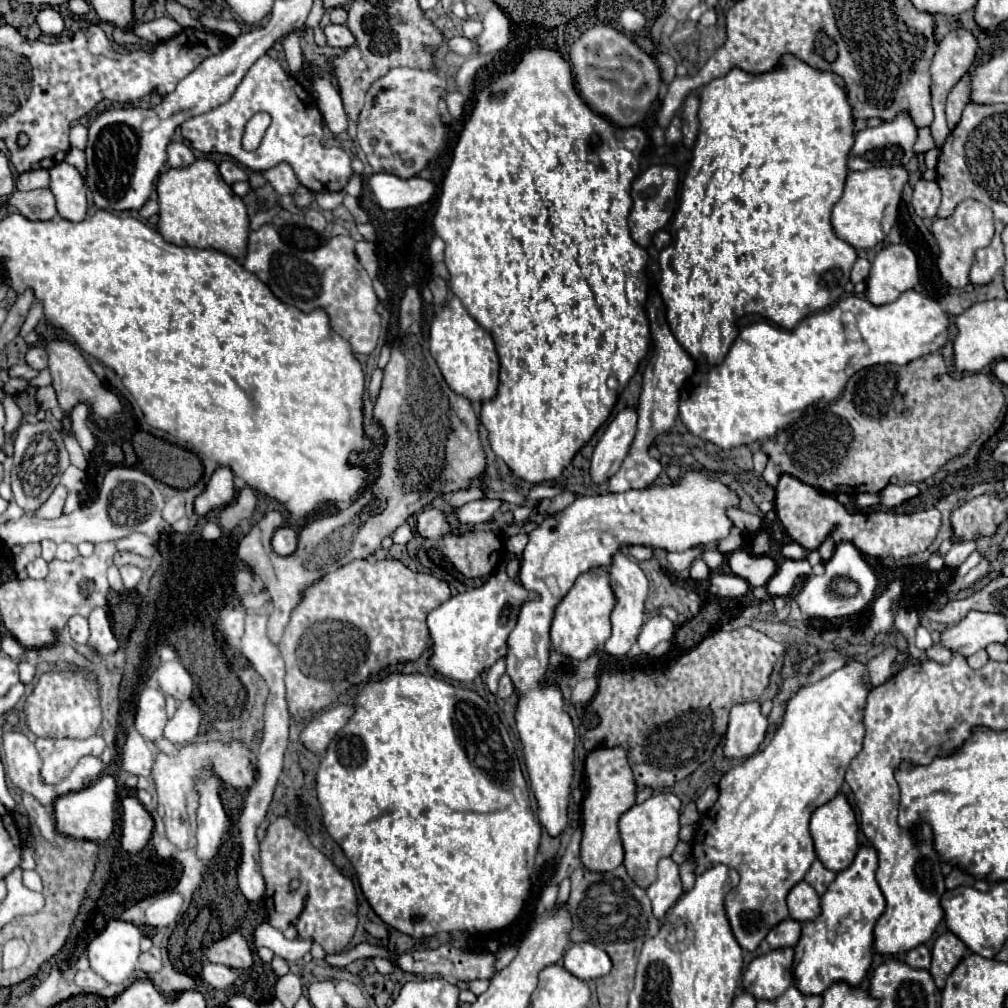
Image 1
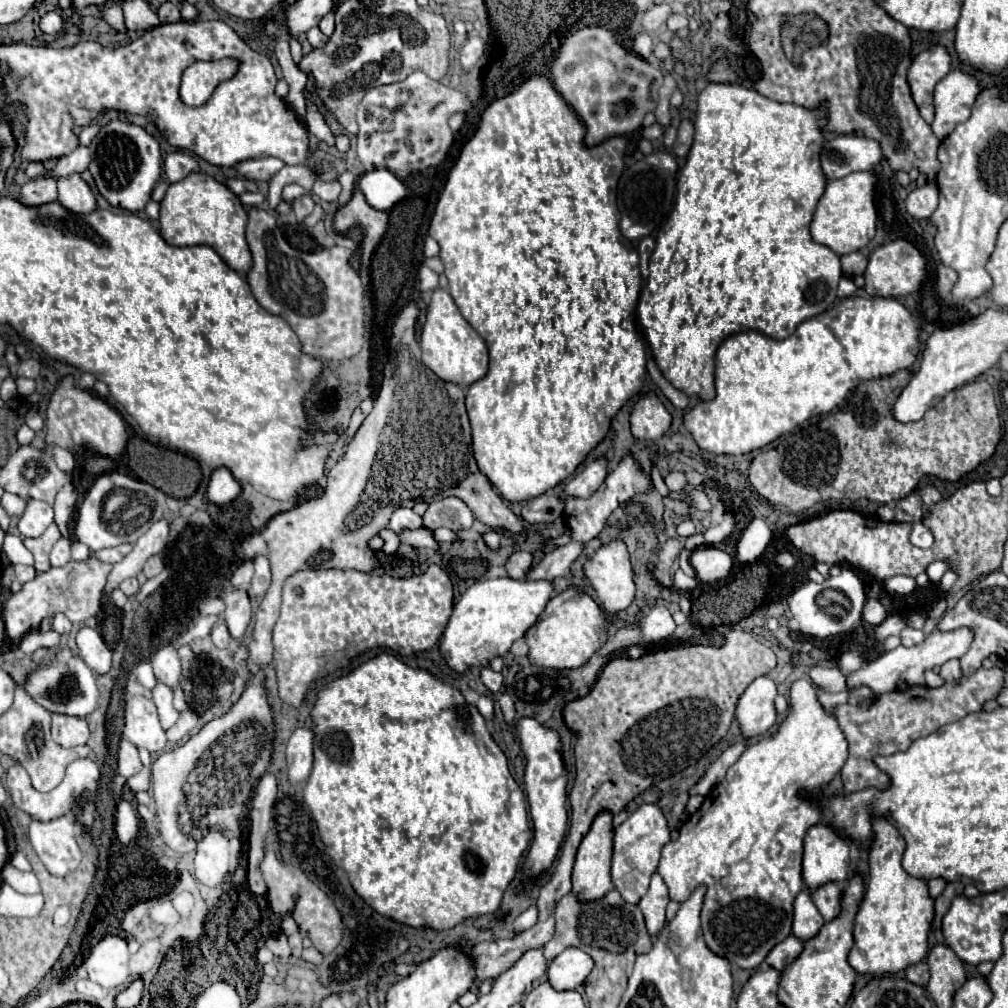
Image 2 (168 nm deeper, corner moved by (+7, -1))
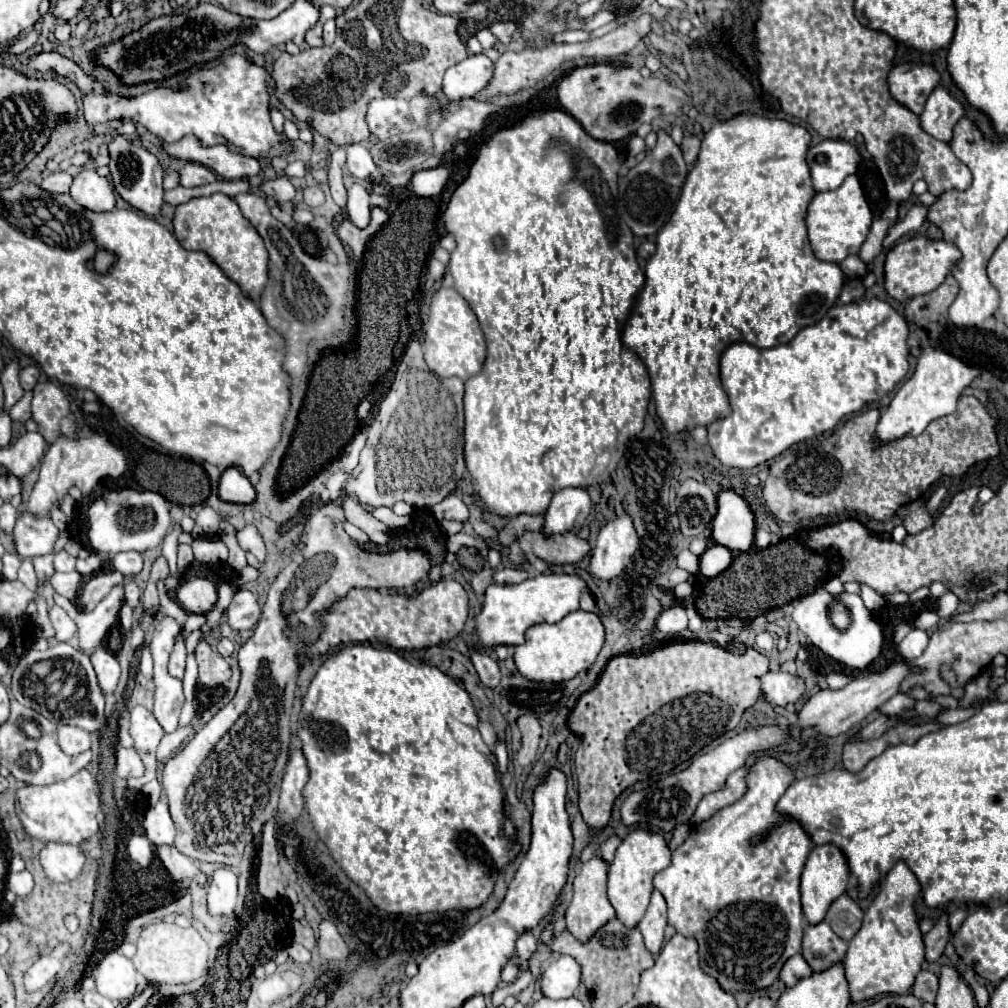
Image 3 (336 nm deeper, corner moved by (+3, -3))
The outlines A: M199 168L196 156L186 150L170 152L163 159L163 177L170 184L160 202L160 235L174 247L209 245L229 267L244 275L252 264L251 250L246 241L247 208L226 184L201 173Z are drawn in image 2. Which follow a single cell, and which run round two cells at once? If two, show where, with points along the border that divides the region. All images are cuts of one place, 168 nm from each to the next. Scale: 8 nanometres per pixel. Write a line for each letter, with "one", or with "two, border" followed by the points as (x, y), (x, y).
A: two, border (199, 172), (189, 172), (183, 178), (170, 183)

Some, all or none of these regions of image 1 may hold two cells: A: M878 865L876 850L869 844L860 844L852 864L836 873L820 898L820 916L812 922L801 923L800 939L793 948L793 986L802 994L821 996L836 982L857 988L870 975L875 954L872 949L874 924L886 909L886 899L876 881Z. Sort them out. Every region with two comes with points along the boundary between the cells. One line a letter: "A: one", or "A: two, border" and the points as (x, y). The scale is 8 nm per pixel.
A: one

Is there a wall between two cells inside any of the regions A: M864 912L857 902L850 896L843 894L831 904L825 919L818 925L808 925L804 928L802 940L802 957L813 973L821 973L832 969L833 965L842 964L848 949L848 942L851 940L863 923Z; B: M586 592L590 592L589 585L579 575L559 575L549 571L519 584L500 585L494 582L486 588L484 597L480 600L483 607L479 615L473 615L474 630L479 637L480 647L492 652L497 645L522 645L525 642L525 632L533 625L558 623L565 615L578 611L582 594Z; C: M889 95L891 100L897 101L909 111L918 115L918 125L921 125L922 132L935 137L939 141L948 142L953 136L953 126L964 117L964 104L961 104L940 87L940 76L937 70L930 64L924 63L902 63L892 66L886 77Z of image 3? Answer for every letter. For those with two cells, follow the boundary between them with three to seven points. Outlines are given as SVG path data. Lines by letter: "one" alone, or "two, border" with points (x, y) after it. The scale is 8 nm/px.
A: two, border (824, 921), (835, 932), (847, 942)
B: one
C: two, border (938, 84), (925, 99), (921, 111), (917, 114)

